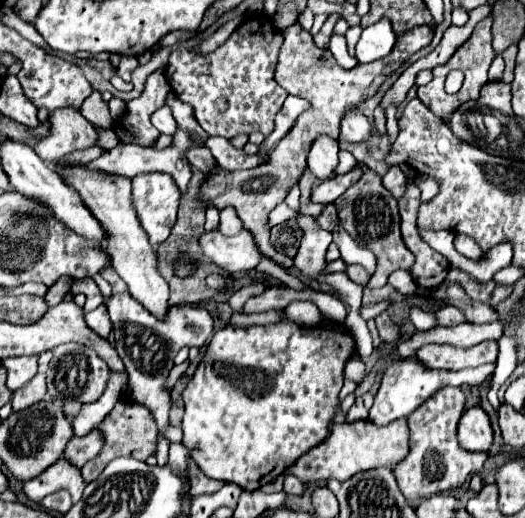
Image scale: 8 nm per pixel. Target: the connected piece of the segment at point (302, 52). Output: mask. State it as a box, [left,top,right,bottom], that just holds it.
[203,22,433,268]

